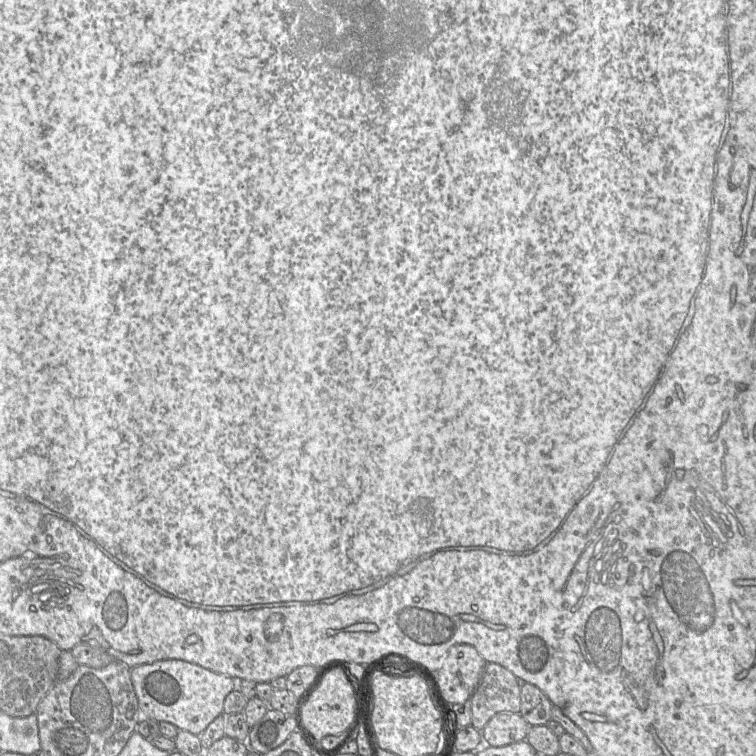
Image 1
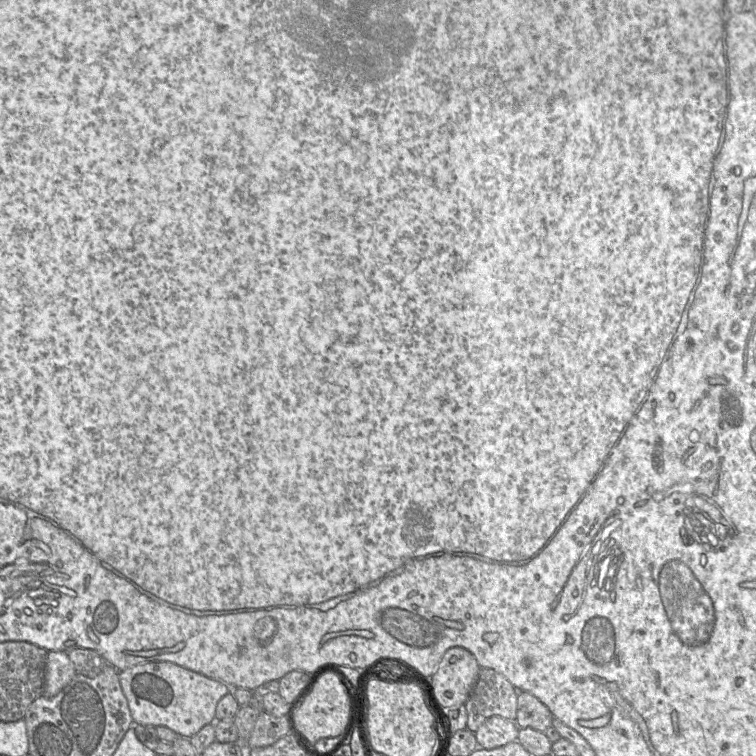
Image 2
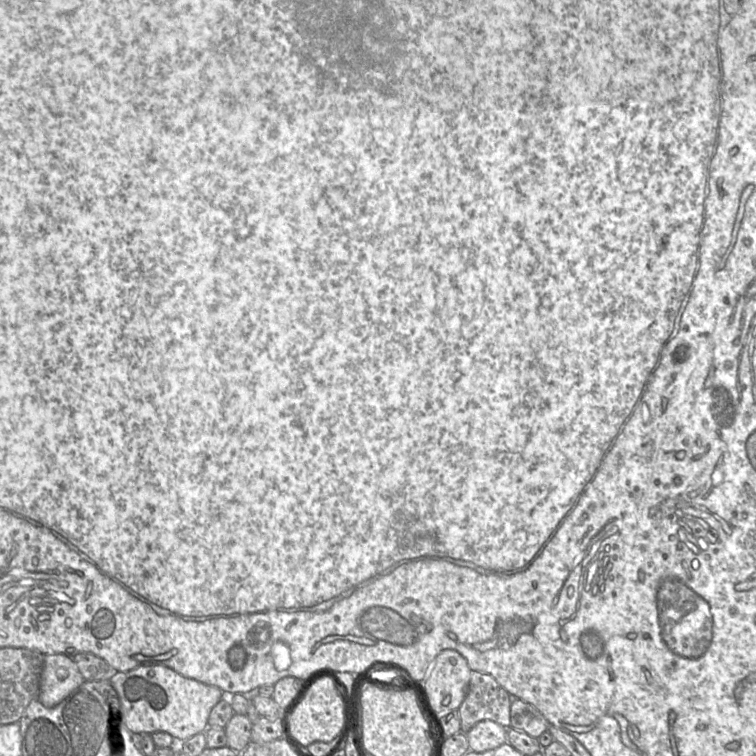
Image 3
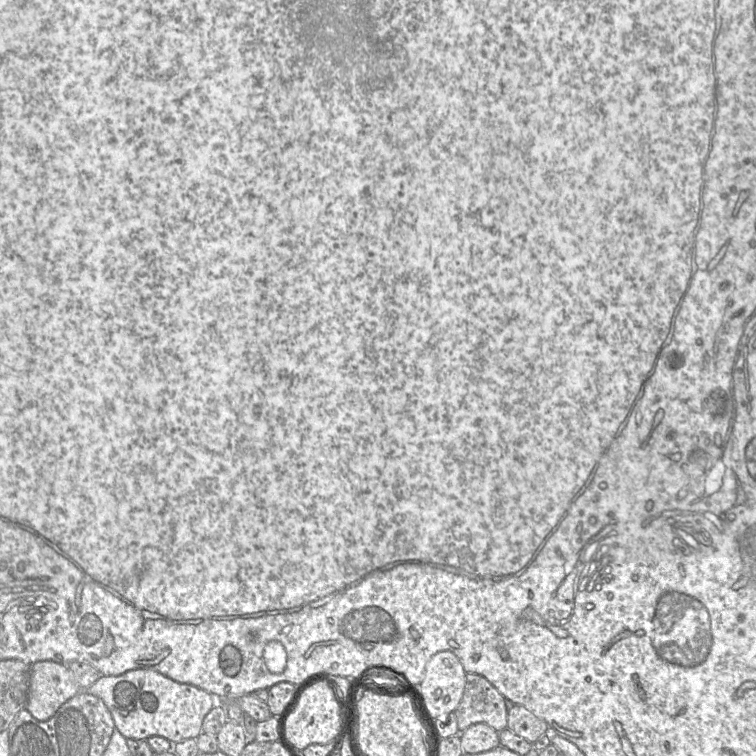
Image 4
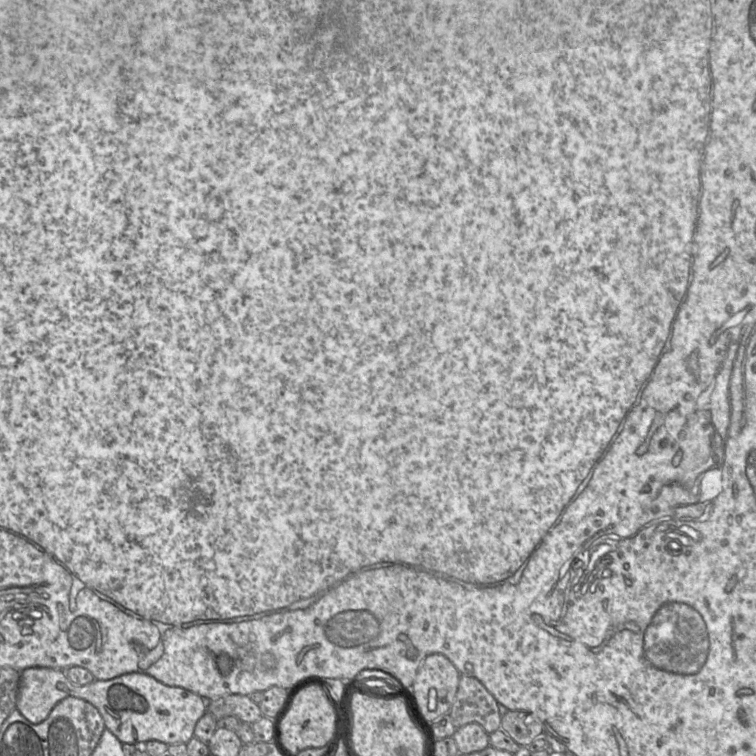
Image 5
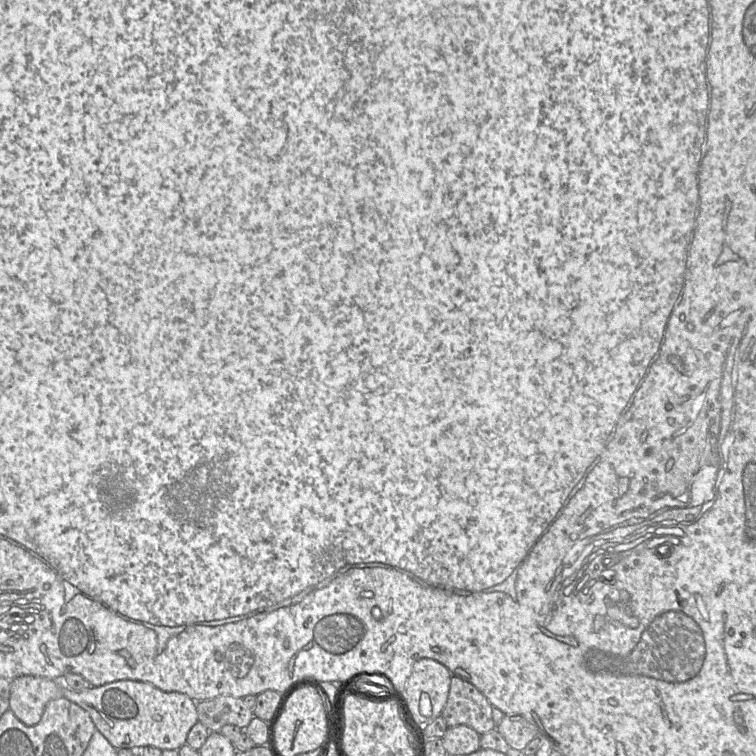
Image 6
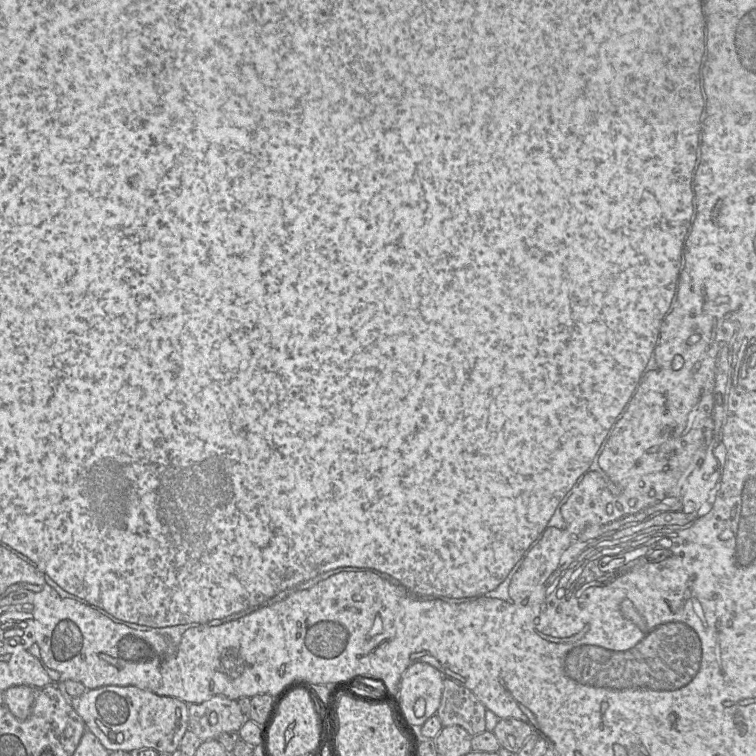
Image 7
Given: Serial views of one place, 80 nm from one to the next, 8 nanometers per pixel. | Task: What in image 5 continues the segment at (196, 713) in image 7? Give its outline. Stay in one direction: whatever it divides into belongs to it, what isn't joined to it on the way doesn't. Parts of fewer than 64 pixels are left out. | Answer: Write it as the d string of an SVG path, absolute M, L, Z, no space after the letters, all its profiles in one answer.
M224 695L207 700L207 712L218 722L228 716L235 716L247 723L254 723L262 717L258 704L247 695Z

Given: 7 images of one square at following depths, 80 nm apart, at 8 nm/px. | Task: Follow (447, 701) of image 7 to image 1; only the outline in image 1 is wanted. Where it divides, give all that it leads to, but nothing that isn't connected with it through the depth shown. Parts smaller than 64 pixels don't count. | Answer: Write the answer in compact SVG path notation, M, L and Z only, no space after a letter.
M489 662L469 701L471 703L471 725L482 731L487 722L499 712L520 713L521 681L507 668Z

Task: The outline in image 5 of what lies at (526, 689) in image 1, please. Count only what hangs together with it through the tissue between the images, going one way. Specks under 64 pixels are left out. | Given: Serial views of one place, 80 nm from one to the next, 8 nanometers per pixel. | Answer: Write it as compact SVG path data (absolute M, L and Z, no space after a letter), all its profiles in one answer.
M503 709L501 729L520 746L528 746L543 732L543 724L524 710Z

